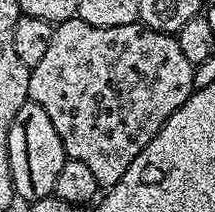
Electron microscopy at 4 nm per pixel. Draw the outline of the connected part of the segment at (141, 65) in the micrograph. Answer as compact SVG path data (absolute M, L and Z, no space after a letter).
M78 16L59 22L53 28L50 48L37 65L31 66L28 74L28 95L32 102L42 107L62 139L67 160L86 163L94 174L97 186L107 187L118 183L126 175L126 167L162 131L166 119L186 103L196 81L197 70L182 55L175 36L159 33L150 27L127 25L126 27L90 27Z

